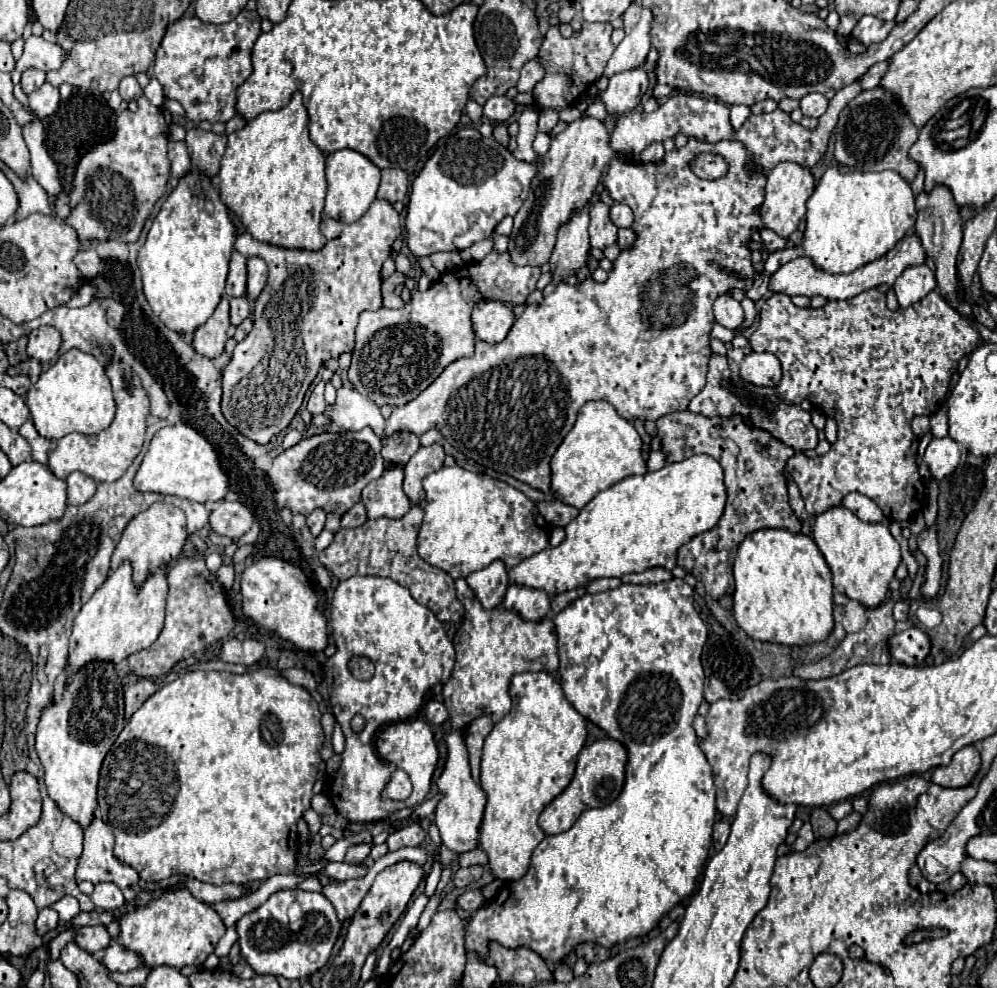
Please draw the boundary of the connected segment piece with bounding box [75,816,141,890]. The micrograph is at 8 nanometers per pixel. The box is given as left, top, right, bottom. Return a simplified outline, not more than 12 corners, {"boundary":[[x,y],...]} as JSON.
{"boundary":[[95,816],[85,828],[77,882],[113,882],[121,890],[139,874],[115,858],[111,828]]}

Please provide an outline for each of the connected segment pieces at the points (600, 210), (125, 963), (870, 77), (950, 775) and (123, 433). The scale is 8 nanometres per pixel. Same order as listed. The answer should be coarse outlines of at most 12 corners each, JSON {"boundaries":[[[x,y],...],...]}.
{"boundaries":[[[591,206],[589,238],[601,250],[617,242],[609,206]],[[117,942],[103,950],[111,972],[129,972],[145,962]],[[879,62],[861,78],[863,90],[877,88],[889,70],[889,62]],[[961,748],[949,766],[935,768],[931,782],[965,788],[981,768],[979,750]],[[107,356],[117,414],[99,434],[69,434],[51,472],[119,480],[145,442],[149,396],[141,378]]]}

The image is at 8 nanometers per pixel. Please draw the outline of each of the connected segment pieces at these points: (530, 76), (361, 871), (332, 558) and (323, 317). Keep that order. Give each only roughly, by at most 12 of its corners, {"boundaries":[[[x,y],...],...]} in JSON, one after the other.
{"boundaries":[[[539,58],[523,66],[519,92],[531,92],[545,78]],[[329,862],[319,876],[337,880],[363,878],[367,866]],[[425,510],[339,528],[319,562],[339,580],[387,576],[441,622],[465,608],[417,554]],[[391,202],[325,216],[315,252],[235,242],[267,262],[221,410],[267,444],[321,364],[381,308],[401,234]]]}

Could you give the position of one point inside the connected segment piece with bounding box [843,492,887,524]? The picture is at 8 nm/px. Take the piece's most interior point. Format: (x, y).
(865, 508)

